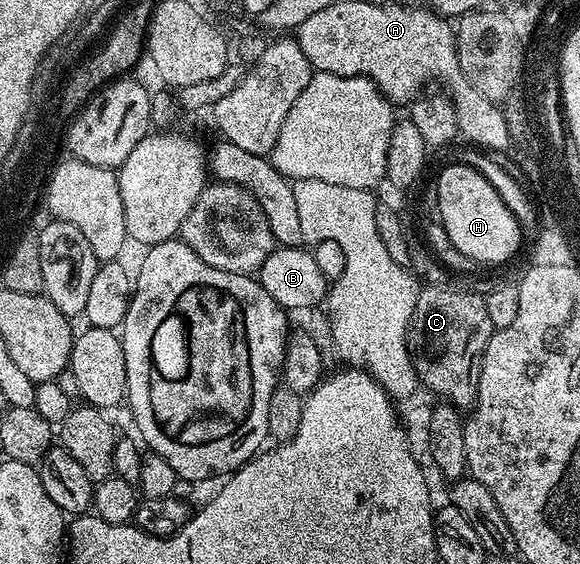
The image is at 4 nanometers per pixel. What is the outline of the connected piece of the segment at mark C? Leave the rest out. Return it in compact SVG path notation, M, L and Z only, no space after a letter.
M424 284L417 295L417 307L413 307L407 332L407 345L411 348L411 360L415 362L420 382L440 393L443 396L440 398L456 409L470 410L477 399L481 363L492 332L487 298L482 292Z

